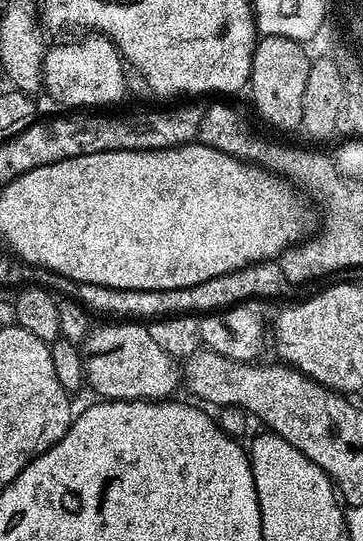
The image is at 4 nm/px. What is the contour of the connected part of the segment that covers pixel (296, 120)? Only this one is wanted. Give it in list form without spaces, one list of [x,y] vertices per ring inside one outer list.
[[[265,36],[256,43],[255,53],[252,58],[252,70],[249,83],[251,100],[256,110],[273,126],[283,130],[296,130],[303,123],[303,95],[305,85],[308,82],[309,70],[313,67],[312,59],[309,60],[307,52],[302,43],[297,40],[290,40],[284,36]]]

